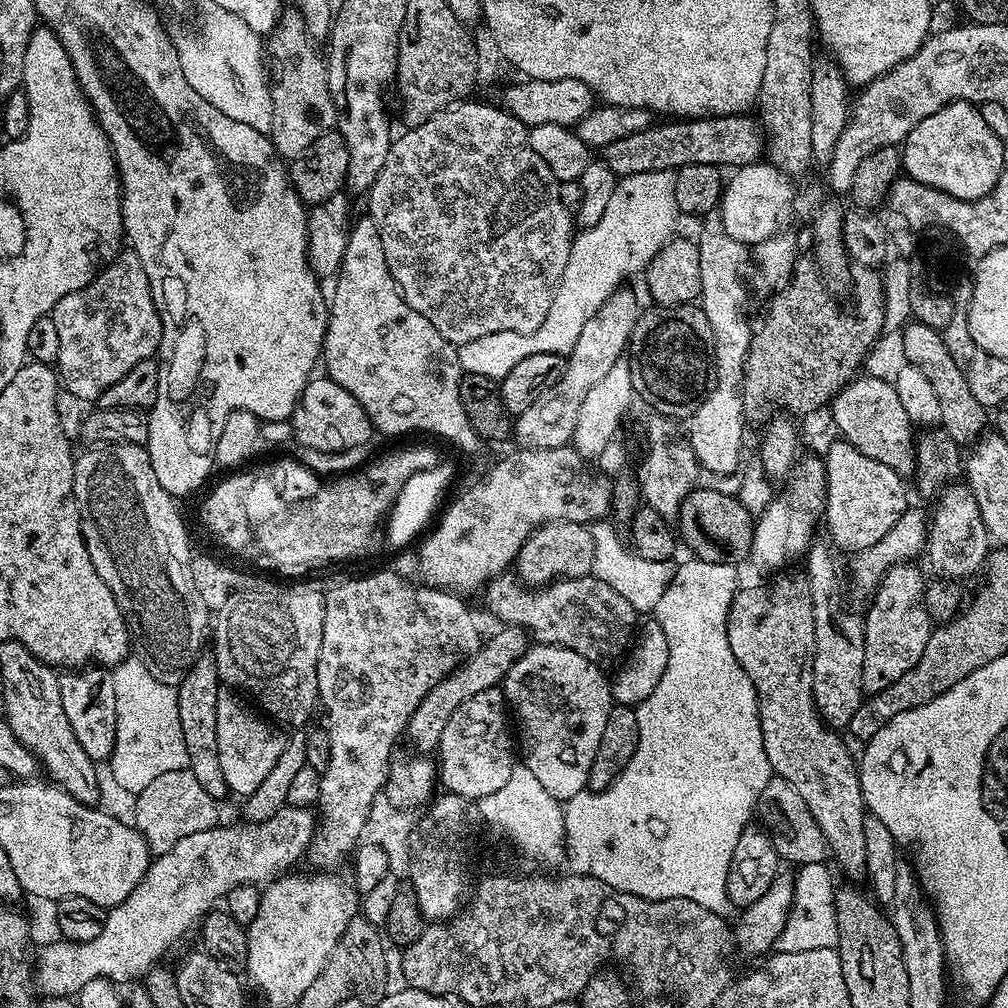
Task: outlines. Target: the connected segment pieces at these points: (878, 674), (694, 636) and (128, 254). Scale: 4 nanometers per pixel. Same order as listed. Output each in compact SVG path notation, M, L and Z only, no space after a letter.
M905 562L902 564L895 564L893 568L888 568L881 578L879 584L876 586L875 592L871 593L870 600L872 605L869 606L868 612L863 613L864 618L864 653L862 654L862 686L865 693L871 694L873 692L881 692L886 690L886 686L894 686L894 682L898 682L898 678L902 678L902 674L906 674L910 669L916 665L918 658L922 658L922 650L926 650L926 642L930 642L930 634L934 627L933 617L929 616L927 608L924 606L924 593L926 591L926 579L922 573L916 569L917 565L912 562Z
M688 558L676 569L670 586L666 586L666 594L658 598L658 606L654 609L654 620L662 626L662 634L666 634L666 646L669 647L669 661L666 662L666 674L654 686L654 694L641 704L635 705L638 718L638 750L634 750L634 758L618 774L618 778L609 788L600 792L585 790L574 794L564 804L564 851L567 863L572 863L571 871L582 876L593 876L619 892L634 894L647 900L665 900L666 898L690 898L690 902L698 902L698 906L706 906L706 910L714 910L714 914L724 916L730 905L726 894L726 870L730 870L730 854L734 854L734 846L738 838L749 827L748 820L757 811L762 790L766 790L766 782L773 776L772 767L766 758L766 750L762 746L760 715L756 705L756 691L750 678L738 666L728 642L728 611L732 600L736 597L737 569L731 564L711 564L705 560Z
M131 250L121 251L113 258L111 264L100 269L95 280L91 280L85 288L74 294L66 294L52 307L51 318L58 330L59 351L56 364L62 388L85 402L99 401L107 388L114 386L118 378L122 378L129 370L134 370L138 362L151 360L160 351L162 338L162 322L158 310L154 306L154 298L150 290L150 282L146 278L146 270L142 270L142 262Z

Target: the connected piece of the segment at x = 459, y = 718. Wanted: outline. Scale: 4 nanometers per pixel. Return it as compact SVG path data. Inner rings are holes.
M499 687L486 690L482 694L474 694L458 710L454 710L448 724L440 732L438 753L438 772L448 783L447 791L454 796L461 796L469 802L479 802L494 794L494 790L502 790L510 778L513 768L518 763L518 756L512 753L514 736L508 733L510 709Z

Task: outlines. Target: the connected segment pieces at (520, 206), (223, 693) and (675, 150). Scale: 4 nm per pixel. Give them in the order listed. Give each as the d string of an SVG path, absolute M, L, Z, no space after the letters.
M476 98L462 100L458 104L452 104L449 108L443 108L438 114L431 116L426 122L409 127L395 137L390 146L390 154L386 154L386 166L378 172L378 178L372 183L372 187L366 193L368 199L367 215L372 217L374 226L378 226L378 234L382 238L382 250L386 253L386 266L390 266L390 274L394 278L396 287L404 295L404 301L446 342L453 346L459 346L466 342L474 342L485 334L498 334L499 332L517 332L518 334L530 334L546 322L546 314L550 310L550 302L554 302L556 287L560 284L562 270L566 270L566 262L570 258L572 241L574 239L574 216L568 212L559 197L561 181L550 174L550 166L534 154L534 146L530 146L528 128L518 122L503 107L495 108L492 104L479 104Z
M221 687L218 694L218 766L222 766L222 778L226 778L226 786L233 797L236 795L240 796L239 798L246 798L254 794L258 786L262 786L262 782L270 774L284 749L286 736L279 731L283 732L275 723L265 719L243 695L237 694L231 687Z
M737 114L734 116L698 116L695 118L676 118L671 122L664 122L668 124L655 123L652 127L642 130L638 134L630 134L627 138L618 138L618 142L610 142L610 146L602 149L603 164L613 171L617 178L621 176L633 176L634 174L650 174L651 172L670 172L682 166L694 166L695 164L715 164L717 166L725 166L729 164L729 169L737 169L744 167L747 164L755 164L765 155L766 152L766 137L764 135L763 127L755 115L752 114Z

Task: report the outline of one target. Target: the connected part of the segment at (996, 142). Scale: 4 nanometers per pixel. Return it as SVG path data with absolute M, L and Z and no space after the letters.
M956 100L953 104L947 104L942 110L922 118L922 122L918 122L914 130L910 130L902 145L902 168L911 180L917 180L926 186L934 186L954 198L977 200L990 194L1000 175L1006 171L1004 144L1002 137L994 134L990 126L986 126L986 118L982 118L977 105Z

